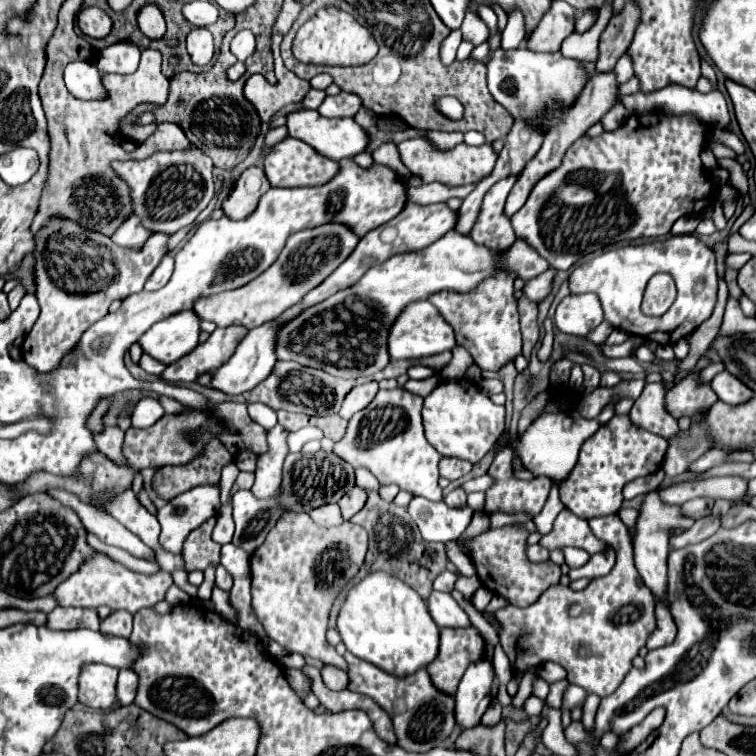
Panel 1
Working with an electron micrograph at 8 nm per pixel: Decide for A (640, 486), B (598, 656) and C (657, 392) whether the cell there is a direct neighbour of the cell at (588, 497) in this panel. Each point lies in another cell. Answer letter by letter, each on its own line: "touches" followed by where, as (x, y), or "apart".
A: touches (636, 478)
B: touches (603, 515)
C: touches (645, 429)

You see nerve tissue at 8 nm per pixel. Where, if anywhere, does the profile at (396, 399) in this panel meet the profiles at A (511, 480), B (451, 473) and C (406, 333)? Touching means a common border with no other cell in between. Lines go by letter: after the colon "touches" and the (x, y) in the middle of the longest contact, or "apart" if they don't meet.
A: apart
B: touches (438, 467)
C: apart

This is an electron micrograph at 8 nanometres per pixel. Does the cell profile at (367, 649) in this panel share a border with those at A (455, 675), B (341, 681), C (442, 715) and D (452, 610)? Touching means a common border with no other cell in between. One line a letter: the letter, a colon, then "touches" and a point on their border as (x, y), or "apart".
A: touches (438, 648)
B: apart
C: touches (381, 668)
D: touches (431, 615)

